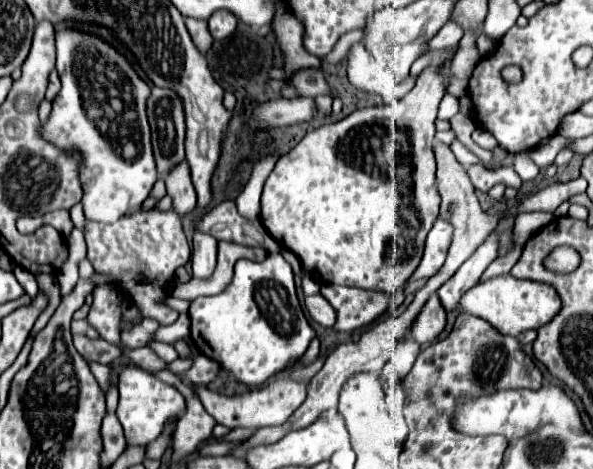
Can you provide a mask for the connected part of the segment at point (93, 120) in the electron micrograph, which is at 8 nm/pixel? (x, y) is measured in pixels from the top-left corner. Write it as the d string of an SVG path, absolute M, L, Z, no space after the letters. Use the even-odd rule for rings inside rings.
M60 29L56 33L56 49L56 69L62 79L62 89L54 97L50 117L46 123L40 123L38 133L60 151L76 151L80 155L82 167L78 171L78 179L84 191L82 207L86 219L96 223L114 223L128 209L144 203L158 179L150 125L146 119L146 99L150 97L150 87L134 73L124 55L120 55L114 47L100 43L94 35L78 33L76 29Z

